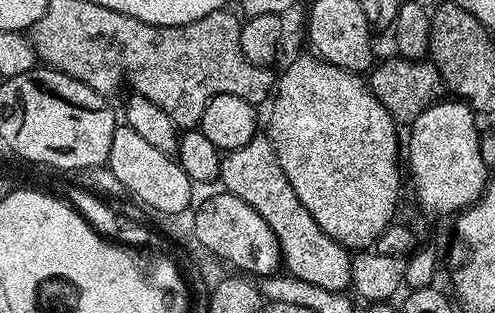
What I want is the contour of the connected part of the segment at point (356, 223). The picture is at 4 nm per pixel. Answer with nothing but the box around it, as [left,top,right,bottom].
[268,54,402,250]

